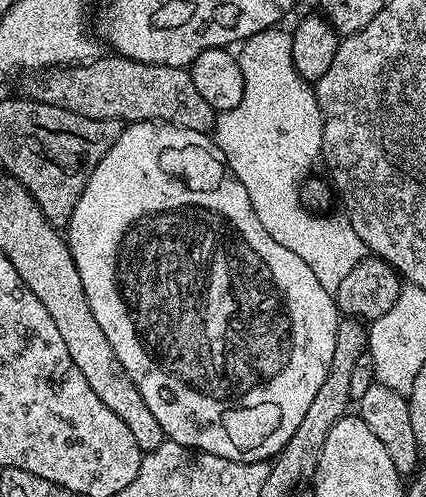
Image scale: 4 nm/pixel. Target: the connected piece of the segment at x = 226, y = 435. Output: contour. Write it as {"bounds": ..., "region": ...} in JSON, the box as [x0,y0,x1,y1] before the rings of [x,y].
{"bounds":[65,120,337,462],"region":[[[137,120],[128,123],[87,179],[71,221],[67,223],[65,239],[71,247],[77,274],[81,274],[81,286],[85,286],[85,298],[89,298],[93,318],[97,318],[105,338],[109,338],[117,362],[125,366],[129,378],[133,378],[133,386],[137,386],[141,398],[145,398],[145,406],[149,406],[153,418],[161,422],[164,437],[197,452],[218,454],[233,462],[270,461],[278,456],[285,442],[293,438],[297,426],[301,426],[309,402],[325,382],[327,364],[333,362],[337,305],[334,295],[317,282],[302,260],[297,260],[292,252],[285,250],[285,246],[264,235],[245,190],[228,168],[214,139],[208,133],[178,128],[176,124],[166,122]]]}

